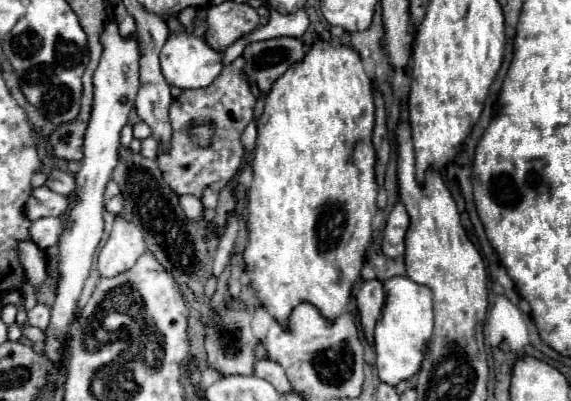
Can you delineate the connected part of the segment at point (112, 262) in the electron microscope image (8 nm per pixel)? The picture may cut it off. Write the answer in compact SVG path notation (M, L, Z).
M116 216L110 238L98 254L98 272L102 278L124 274L124 270L130 270L144 252L146 246L142 230L122 216Z

